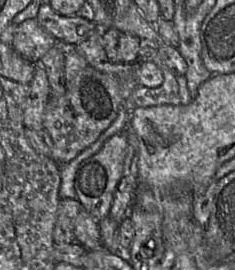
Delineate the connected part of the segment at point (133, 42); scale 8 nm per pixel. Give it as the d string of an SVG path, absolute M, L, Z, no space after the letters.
M108 29L102 33L102 46L113 62L135 61L141 48L141 40L118 29Z

